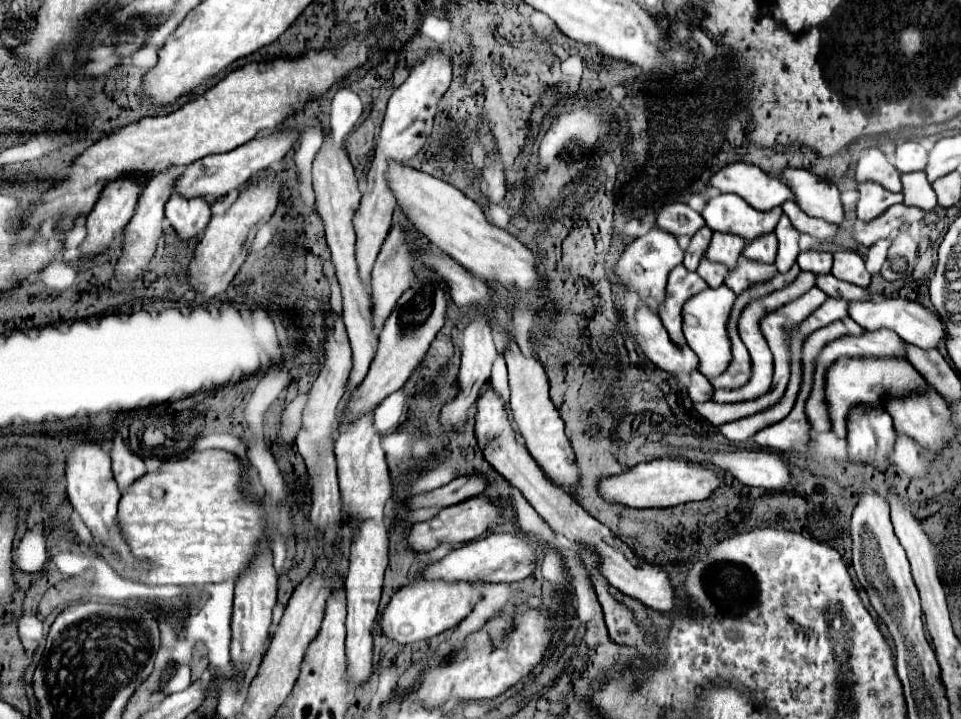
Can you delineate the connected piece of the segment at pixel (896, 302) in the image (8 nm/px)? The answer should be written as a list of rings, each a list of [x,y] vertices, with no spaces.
[[[879,299],[879,301],[855,301],[849,305],[849,317],[857,321],[865,331],[889,329],[897,333],[905,343],[919,349],[935,349],[945,339],[945,327],[941,319],[927,307],[907,299]]]

